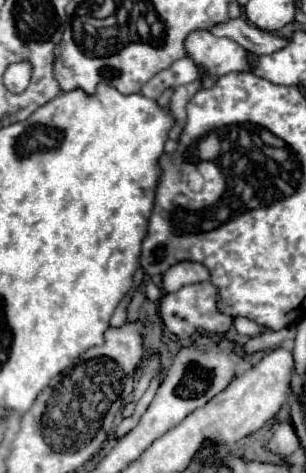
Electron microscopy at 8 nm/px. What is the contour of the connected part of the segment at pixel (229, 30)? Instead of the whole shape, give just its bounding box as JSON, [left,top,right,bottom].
[209,19,289,55]

